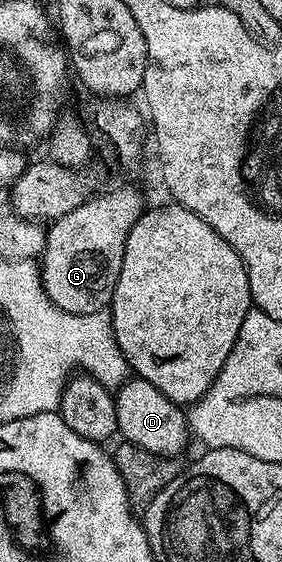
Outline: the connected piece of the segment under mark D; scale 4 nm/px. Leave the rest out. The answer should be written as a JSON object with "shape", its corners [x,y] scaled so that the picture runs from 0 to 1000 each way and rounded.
{"shape":[[[450,671],[447,678],[415,689],[404,701],[404,726],[418,749],[418,772],[443,785],[482,790],[525,804],[578,811],[631,811],[656,797],[660,785],[677,785],[663,731],[504,673]]]}

